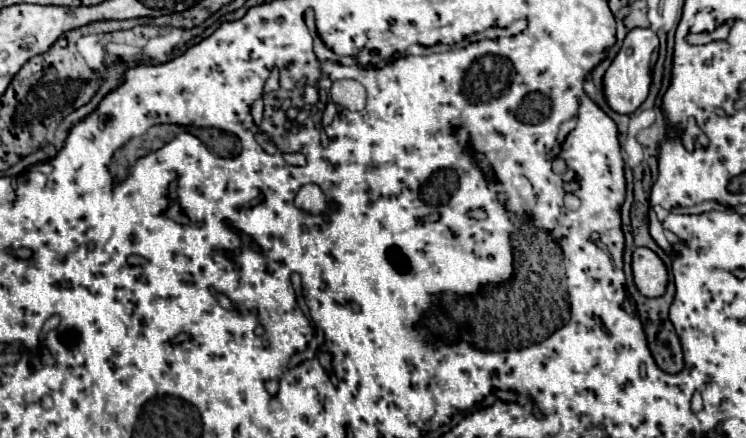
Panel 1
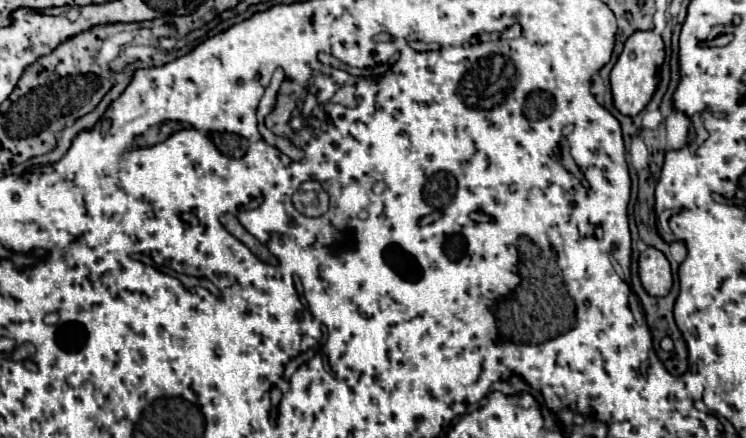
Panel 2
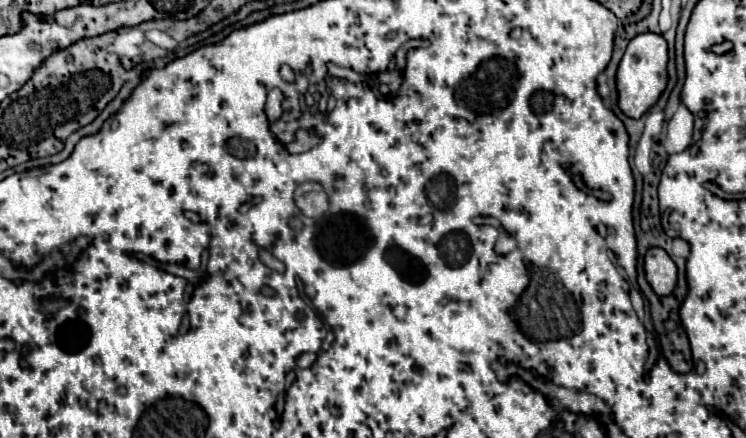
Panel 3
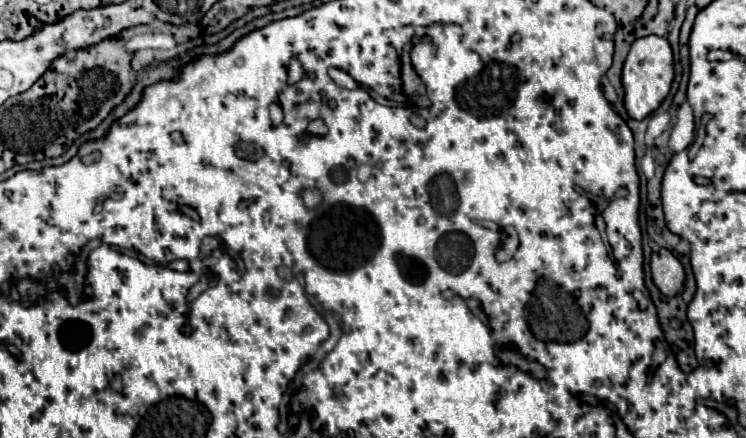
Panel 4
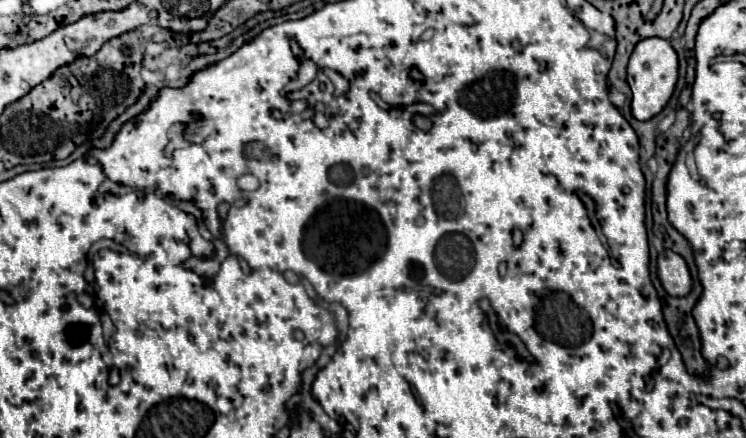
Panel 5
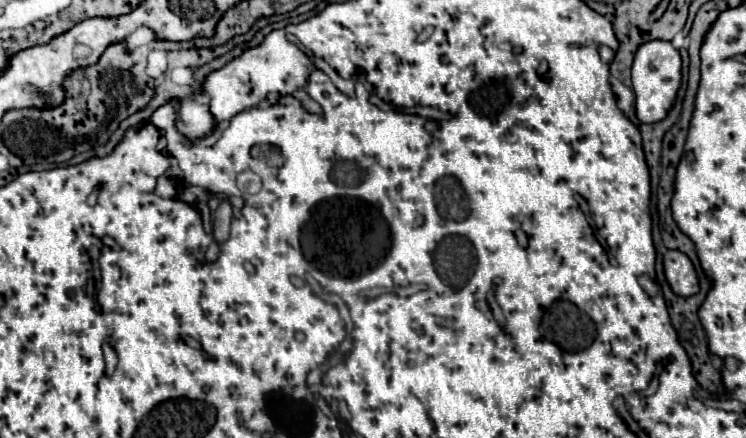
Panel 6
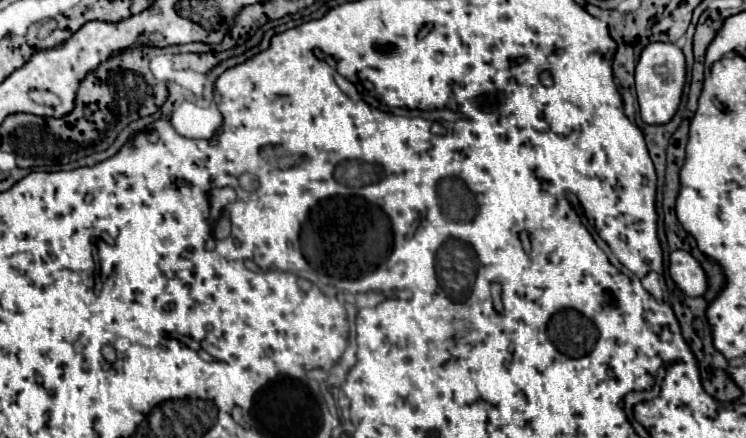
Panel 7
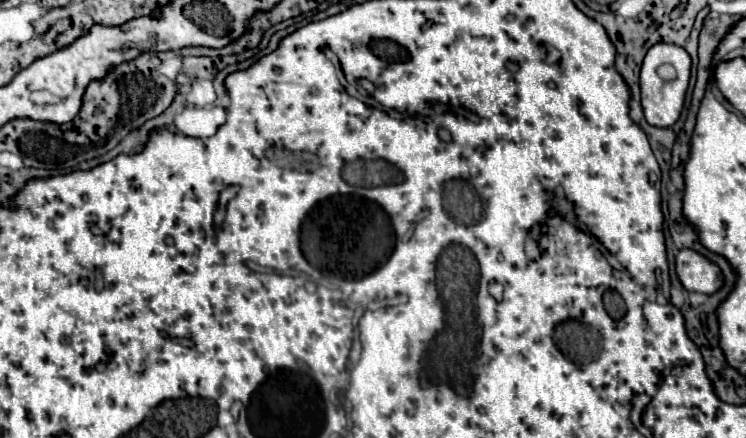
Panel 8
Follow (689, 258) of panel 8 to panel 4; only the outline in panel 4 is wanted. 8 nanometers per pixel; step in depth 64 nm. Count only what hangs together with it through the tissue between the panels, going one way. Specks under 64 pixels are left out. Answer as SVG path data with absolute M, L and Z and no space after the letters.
M666 248L652 254L652 278L662 294L676 296L684 290L684 266L682 262Z

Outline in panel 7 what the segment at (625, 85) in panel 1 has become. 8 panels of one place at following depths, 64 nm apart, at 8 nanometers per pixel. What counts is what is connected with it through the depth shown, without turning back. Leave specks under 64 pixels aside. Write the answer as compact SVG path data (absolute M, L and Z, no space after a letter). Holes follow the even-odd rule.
M652 42L644 48L638 66L636 66L636 92L640 102L640 116L646 124L666 124L674 118L682 90L686 84L686 58L676 44L666 42ZM660 68L668 68L668 74L660 74Z

